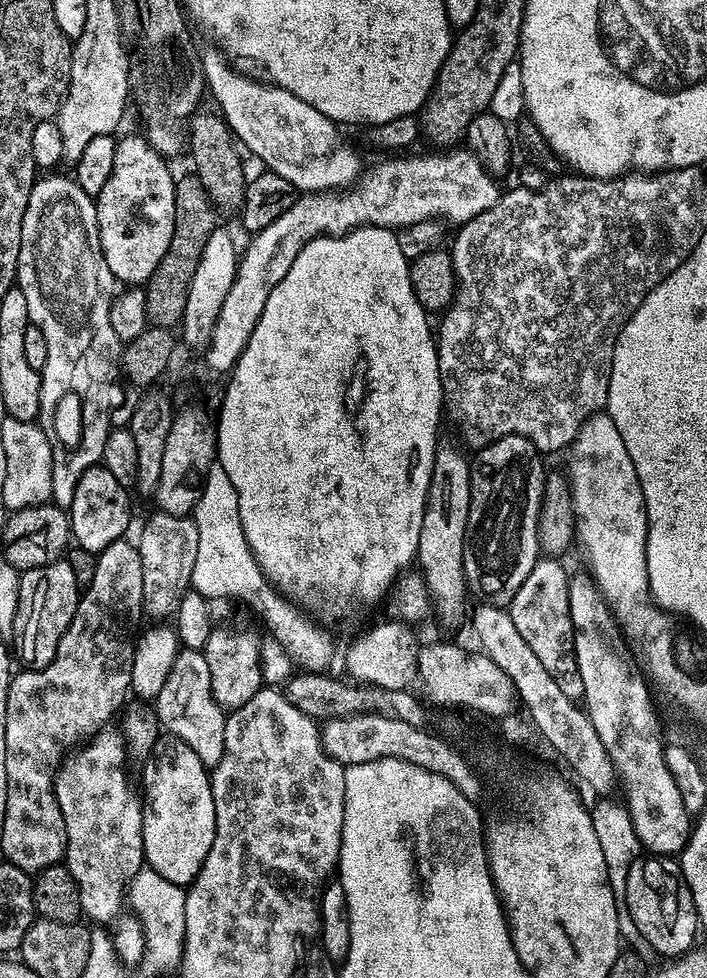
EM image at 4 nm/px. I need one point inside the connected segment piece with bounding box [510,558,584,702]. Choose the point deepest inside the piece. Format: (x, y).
(541, 610)

